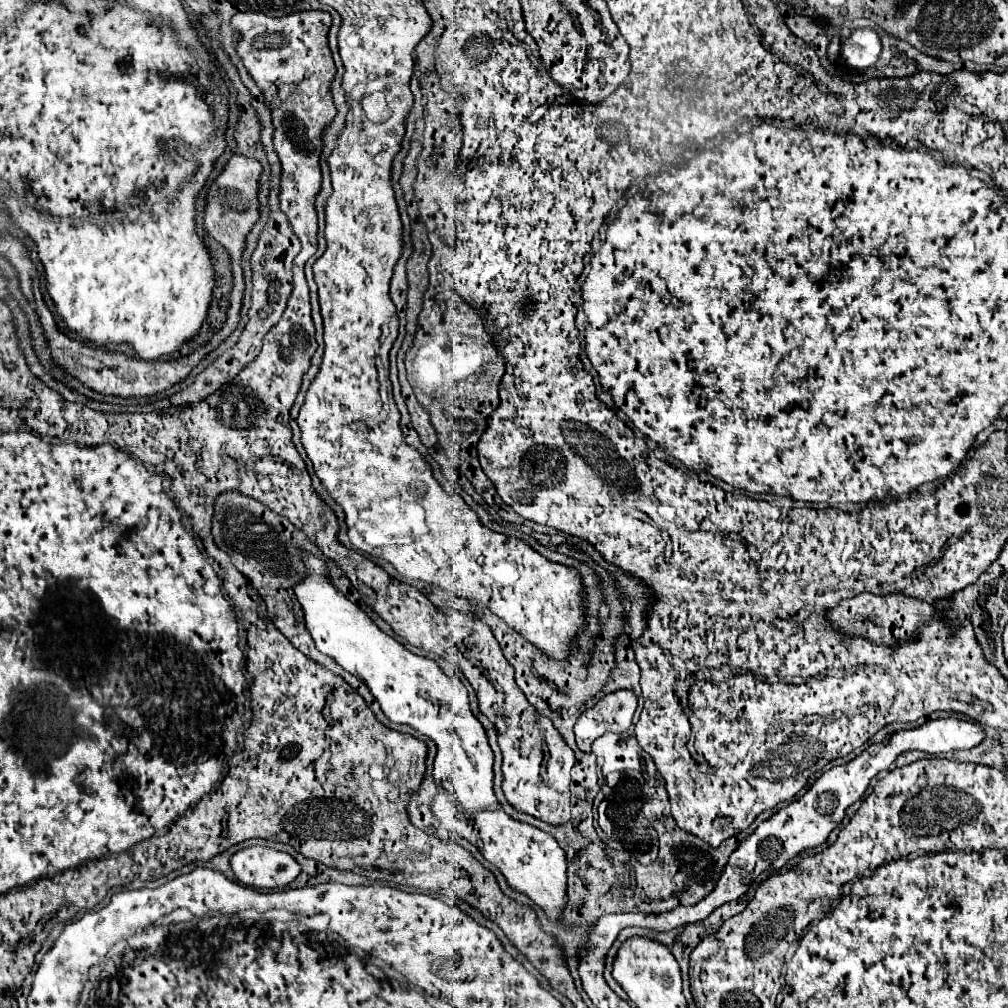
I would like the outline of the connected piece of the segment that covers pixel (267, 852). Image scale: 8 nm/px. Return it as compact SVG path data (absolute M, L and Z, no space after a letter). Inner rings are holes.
M266 846L242 848L232 856L230 864L244 886L268 890L288 886L302 872L300 864L288 852Z

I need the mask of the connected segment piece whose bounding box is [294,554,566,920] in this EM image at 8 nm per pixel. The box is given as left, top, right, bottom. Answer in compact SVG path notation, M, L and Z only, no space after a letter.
M306 554L304 560L308 562L310 574L294 590L296 590L298 602L302 604L306 628L308 628L310 636L314 638L316 648L322 654L332 656L346 672L356 676L360 682L364 682L368 686L368 690L372 692L372 696L380 702L382 712L388 716L390 722L408 724L414 730L418 730L420 734L434 740L434 744L438 746L438 754L436 754L436 760L434 760L434 780L436 780L436 786L438 786L438 794L436 794L436 798L430 806L434 818L446 830L456 832L462 838L470 840L474 846L482 848L480 850L482 856L506 876L508 884L514 890L530 896L540 908L544 908L548 912L548 916L552 920L556 920L562 904L566 902L566 854L550 834L546 834L546 832L542 832L542 830L538 830L538 828L534 828L526 822L512 820L502 810L502 806L496 800L494 790L492 790L494 754L492 754L492 748L488 746L484 726L470 712L468 694L466 694L464 684L458 678L448 678L438 668L438 664L434 660L412 654L396 638L384 634L354 602L350 602L346 596L342 596L330 584L330 580L326 578L326 572L324 572L324 568L326 568L324 560L320 560L316 556L310 556L310 554Z

